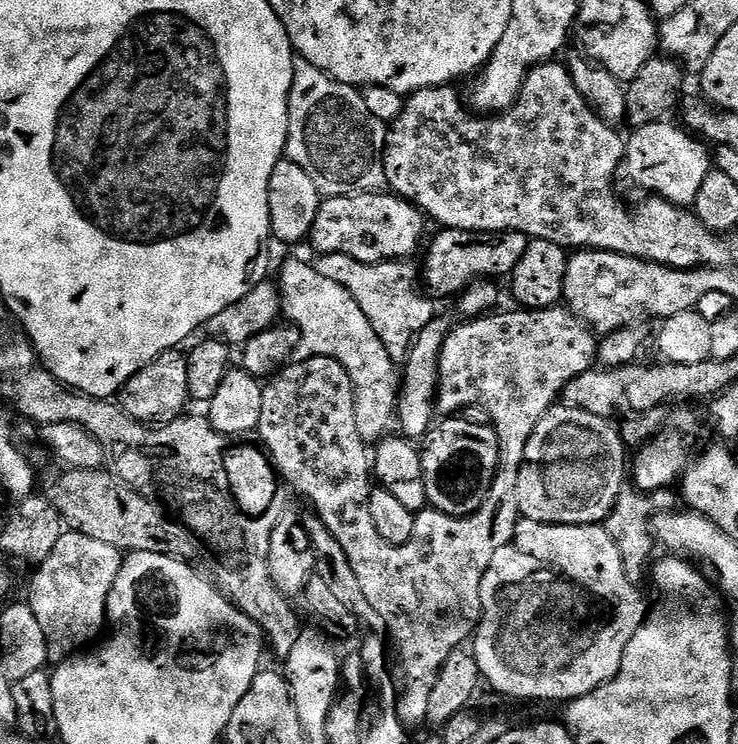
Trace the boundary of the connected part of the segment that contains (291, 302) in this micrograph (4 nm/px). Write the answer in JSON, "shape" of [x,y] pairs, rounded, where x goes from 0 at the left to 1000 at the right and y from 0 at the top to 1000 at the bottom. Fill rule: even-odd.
{"shape":[[[390,349],[379,360],[379,418],[383,429],[404,448],[400,458],[401,484],[427,478],[453,481],[474,503],[482,531],[482,581],[496,594],[514,594],[533,579],[537,570],[542,503],[538,488],[523,476],[518,454],[507,449],[501,427],[480,406],[474,390],[458,384],[449,374],[431,368],[421,353]]]}

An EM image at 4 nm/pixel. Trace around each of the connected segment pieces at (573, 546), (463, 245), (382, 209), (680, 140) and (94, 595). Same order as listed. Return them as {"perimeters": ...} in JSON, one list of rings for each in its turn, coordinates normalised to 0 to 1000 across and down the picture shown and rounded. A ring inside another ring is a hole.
{"perimeters":[[[[706,698],[699,707],[699,723],[688,735],[678,737],[669,745],[669,755],[659,766],[650,789],[650,832],[642,844],[642,880],[650,907],[672,930],[683,935],[695,935],[699,941],[764,941],[774,944],[799,933],[808,925],[814,925],[837,906],[843,895],[843,879],[848,879],[848,868],[854,868],[854,858],[864,852],[881,816],[873,808],[871,794],[850,781],[844,765],[843,749],[837,745],[837,735],[818,707],[812,704],[790,704],[789,707],[767,707],[766,704],[730,704],[722,699]]],[[[603,306],[592,313],[575,344],[575,366],[572,360],[572,382],[585,401],[622,399],[636,383],[654,374],[692,372],[696,358],[707,352],[717,325],[717,319],[705,312],[633,312]]],[[[492,258],[484,263],[446,263],[435,273],[431,293],[425,293],[420,328],[430,333],[430,340],[457,339],[497,355],[519,355],[523,349],[546,351],[562,341],[564,332],[575,317],[575,301],[577,302],[575,286],[556,270],[543,269],[535,261]]],[[[911,164],[870,169],[855,181],[848,188],[843,222],[844,235],[851,235],[852,245],[869,247],[874,259],[896,263],[909,274],[942,276],[951,239],[967,226],[966,211],[958,204],[961,200],[939,179],[921,169],[915,172]]],[[[92,712],[81,720],[68,749],[47,765],[49,772],[38,802],[38,810],[46,820],[46,831],[62,852],[69,872],[79,871],[84,880],[96,880],[115,872],[121,867],[118,864],[134,852],[137,844],[140,847],[145,835],[148,796],[153,790],[154,778],[160,774],[160,766],[164,765],[167,749],[167,743],[157,735],[148,734],[144,728],[129,727],[127,723],[118,723],[104,715]]]]}

